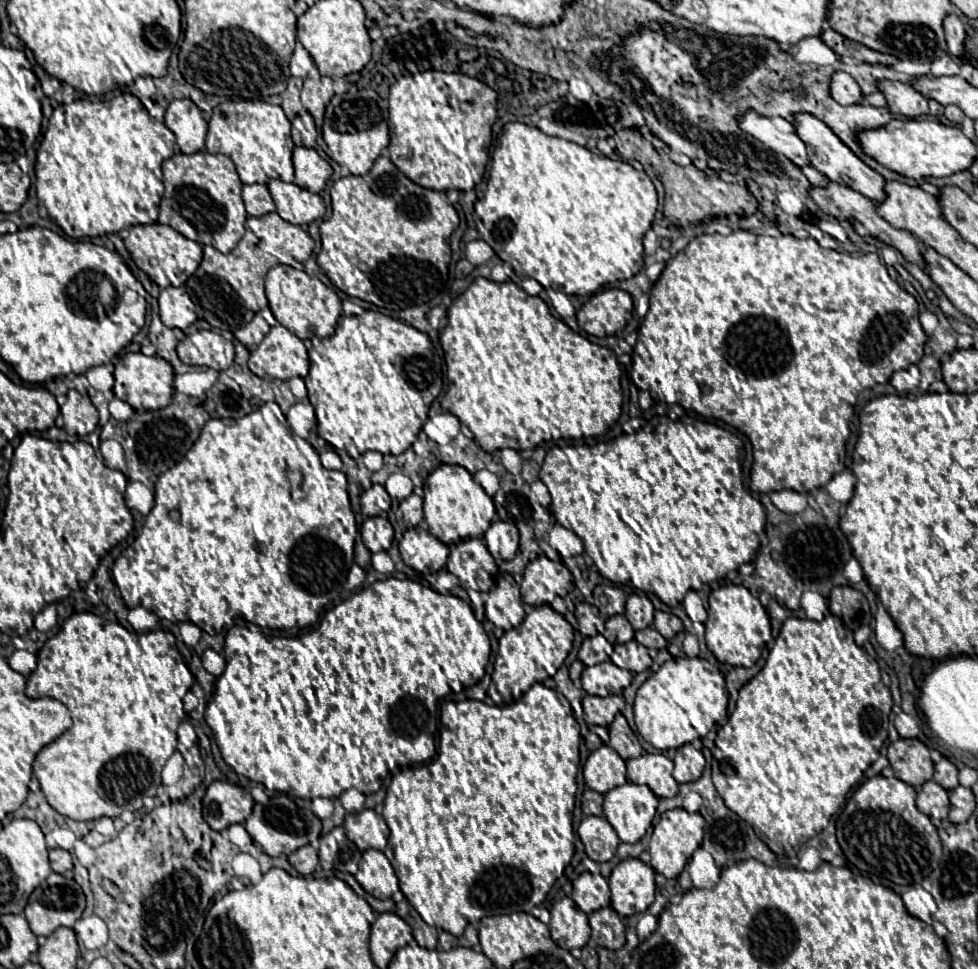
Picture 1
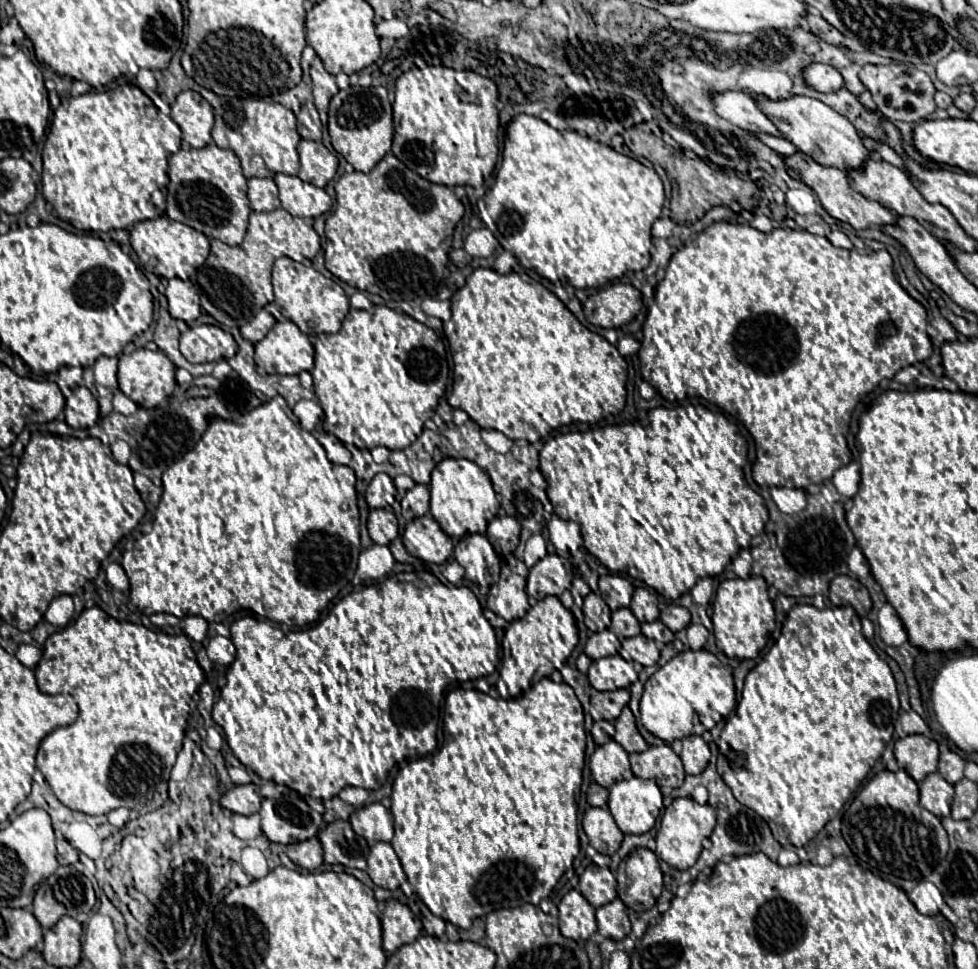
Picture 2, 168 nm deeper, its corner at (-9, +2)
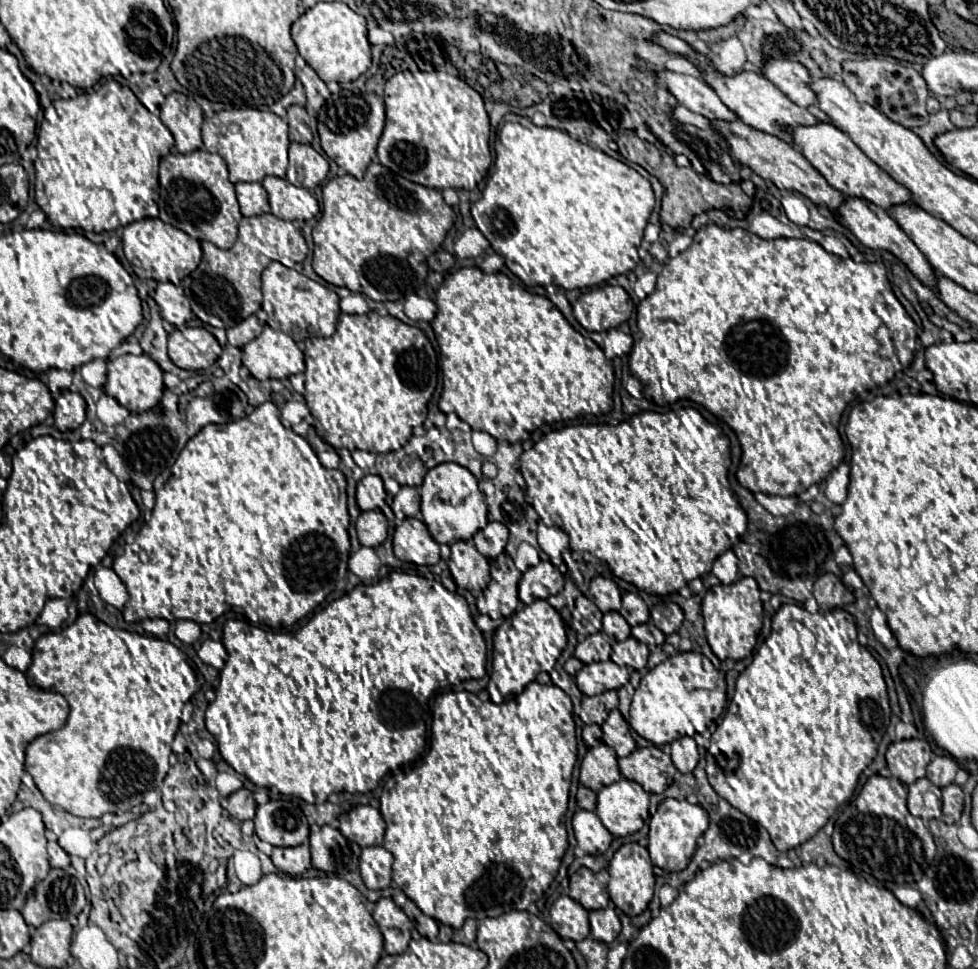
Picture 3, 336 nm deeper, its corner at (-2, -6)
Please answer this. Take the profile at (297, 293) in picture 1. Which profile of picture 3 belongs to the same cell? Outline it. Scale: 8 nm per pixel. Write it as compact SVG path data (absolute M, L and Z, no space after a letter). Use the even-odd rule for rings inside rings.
M273 261L261 273L261 291L263 291L262 309L268 316L267 324L280 329L293 337L295 341L303 341L307 337L331 337L335 333L337 317L339 317L339 297L333 289L309 279L295 269L289 269L277 261Z

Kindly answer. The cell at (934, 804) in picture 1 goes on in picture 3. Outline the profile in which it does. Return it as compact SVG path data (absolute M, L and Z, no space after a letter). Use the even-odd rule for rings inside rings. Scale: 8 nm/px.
M919 779L913 785L909 785L909 795L907 795L907 807L911 815L921 817L923 821L929 819L940 819L942 791L935 787L929 779Z

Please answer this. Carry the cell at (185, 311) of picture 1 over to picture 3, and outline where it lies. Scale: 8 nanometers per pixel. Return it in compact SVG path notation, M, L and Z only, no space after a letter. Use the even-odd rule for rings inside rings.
M159 283L155 289L155 301L159 305L161 317L171 325L175 325L177 329L185 327L193 315L189 299L185 297L183 289L173 283Z

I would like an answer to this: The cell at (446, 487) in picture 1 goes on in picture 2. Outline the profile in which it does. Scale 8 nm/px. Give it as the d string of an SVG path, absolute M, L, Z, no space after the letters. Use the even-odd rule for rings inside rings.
M444 459L431 474L430 513L450 537L462 537L466 533L486 533L488 523L498 513L498 499L492 489L490 477L468 459Z

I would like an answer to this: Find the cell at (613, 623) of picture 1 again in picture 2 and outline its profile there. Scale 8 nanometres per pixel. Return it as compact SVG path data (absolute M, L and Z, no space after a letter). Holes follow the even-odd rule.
M618 609L618 611L612 613L610 631L622 641L622 639L640 635L640 623L638 623L638 619L634 617L634 613L630 609Z

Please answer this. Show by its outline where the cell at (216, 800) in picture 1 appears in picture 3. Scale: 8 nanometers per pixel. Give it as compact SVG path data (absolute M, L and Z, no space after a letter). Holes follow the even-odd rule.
M239 789L235 791L231 797L227 797L227 811L231 817L245 821L245 819L253 819L255 817L257 803L253 799L253 793L249 789Z

